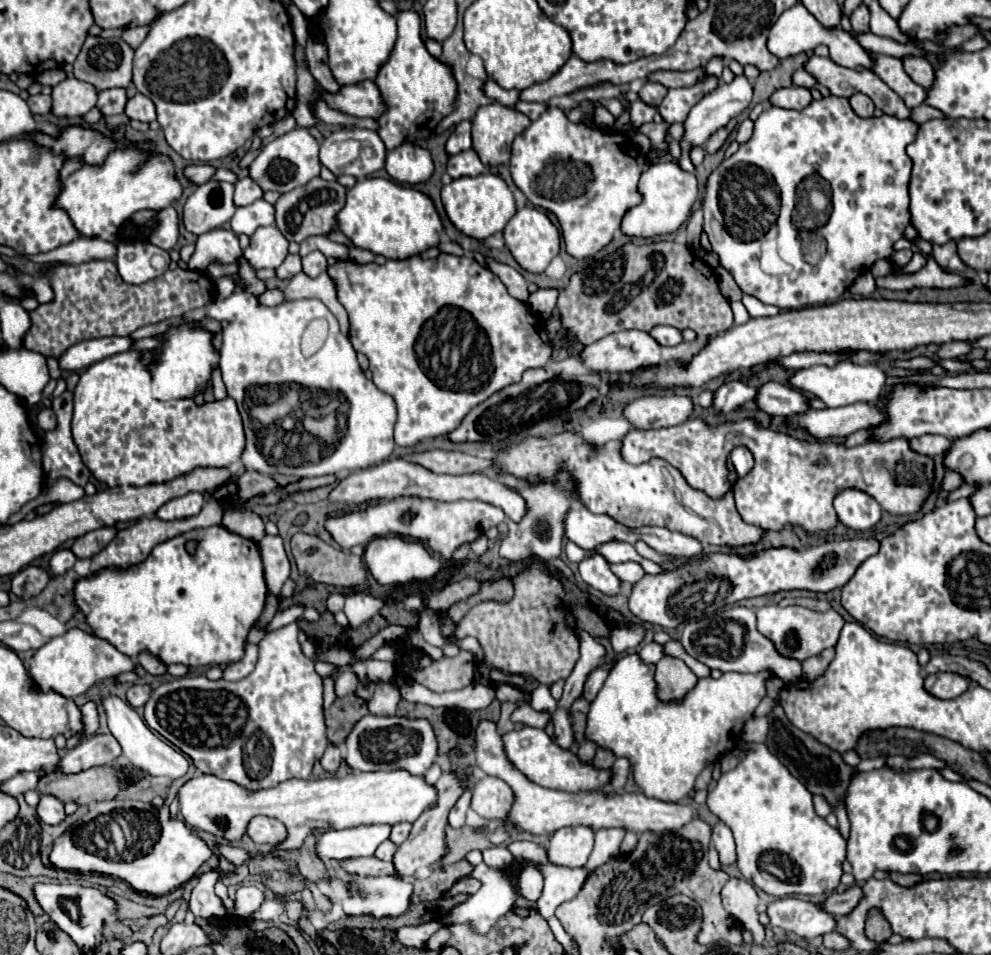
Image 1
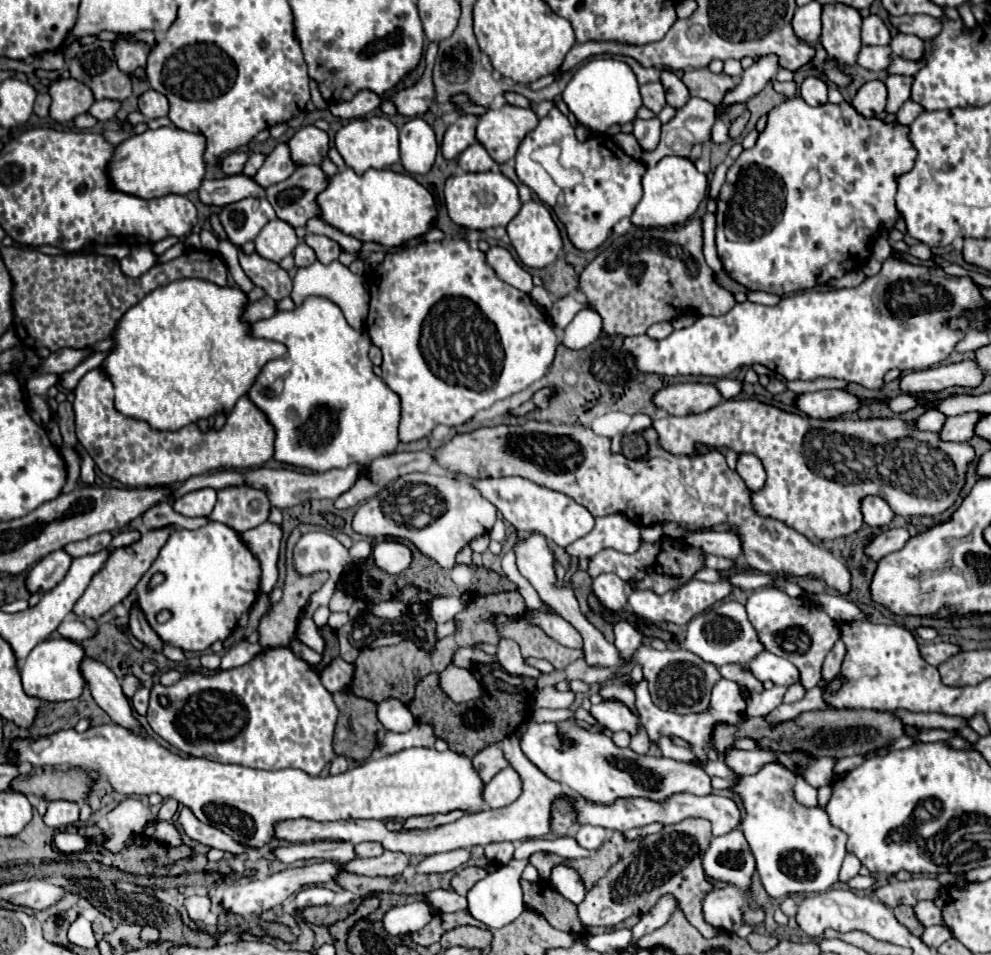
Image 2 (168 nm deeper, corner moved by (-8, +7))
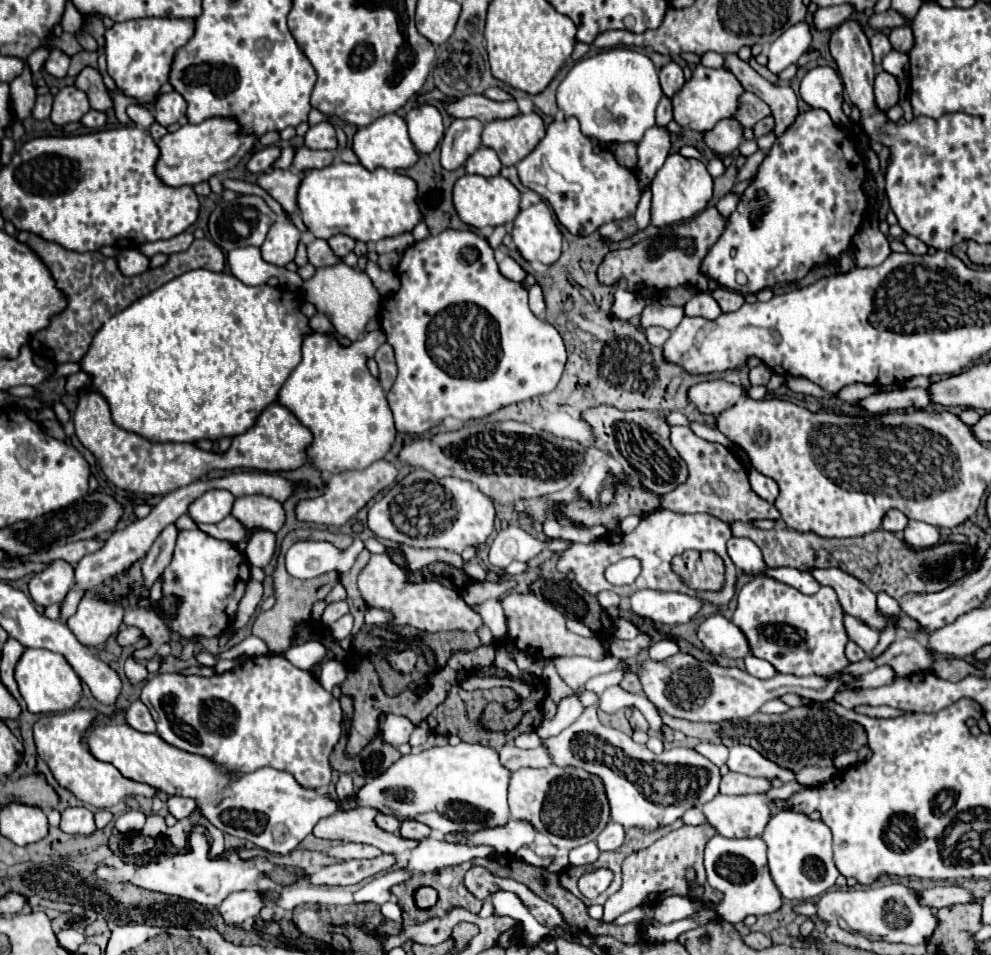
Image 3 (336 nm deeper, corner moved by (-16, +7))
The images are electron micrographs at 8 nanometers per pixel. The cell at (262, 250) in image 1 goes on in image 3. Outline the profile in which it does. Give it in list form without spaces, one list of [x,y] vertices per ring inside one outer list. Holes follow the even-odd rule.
[[[276,221],[270,231],[266,241],[262,243],[262,259],[270,265],[276,267],[286,267],[296,253],[296,245],[300,241],[300,231],[290,223],[290,221]]]

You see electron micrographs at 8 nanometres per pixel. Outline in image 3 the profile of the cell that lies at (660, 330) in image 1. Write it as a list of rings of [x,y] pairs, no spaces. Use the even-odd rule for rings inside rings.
[[[648,327],[646,339],[650,345],[664,345],[664,341],[670,337],[670,331],[664,327]]]

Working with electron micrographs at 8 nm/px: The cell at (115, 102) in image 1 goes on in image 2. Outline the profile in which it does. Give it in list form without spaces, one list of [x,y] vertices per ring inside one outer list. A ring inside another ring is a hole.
[[[96,101],[90,107],[90,113],[98,119],[98,121],[108,121],[112,119],[122,107],[122,101]]]

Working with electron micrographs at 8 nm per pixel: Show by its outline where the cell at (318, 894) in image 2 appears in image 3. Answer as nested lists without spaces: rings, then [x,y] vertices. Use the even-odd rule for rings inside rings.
[[[399,869],[387,873],[385,876],[378,877],[366,884],[366,887],[363,887],[363,889],[355,892],[355,902],[373,902],[382,905],[385,902],[391,901],[393,896],[390,888],[395,884],[406,881],[412,876],[413,874],[404,871],[404,869]]]

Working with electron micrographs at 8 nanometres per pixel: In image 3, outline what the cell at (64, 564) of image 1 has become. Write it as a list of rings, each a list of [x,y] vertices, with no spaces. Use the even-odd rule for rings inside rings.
[[[52,561],[42,573],[36,573],[30,581],[30,597],[36,605],[48,607],[60,603],[74,583],[74,567],[66,561]]]

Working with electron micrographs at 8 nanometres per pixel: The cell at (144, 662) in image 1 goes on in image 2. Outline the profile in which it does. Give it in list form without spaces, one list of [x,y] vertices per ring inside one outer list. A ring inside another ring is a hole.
[[[132,609],[130,611],[130,631],[132,631],[132,635],[140,641],[140,643],[144,643],[146,647],[150,647],[150,649],[154,649],[154,651],[162,651],[162,639],[150,629],[150,625],[148,625],[148,621],[146,621],[146,617],[144,617],[144,613],[140,611],[140,609]]]

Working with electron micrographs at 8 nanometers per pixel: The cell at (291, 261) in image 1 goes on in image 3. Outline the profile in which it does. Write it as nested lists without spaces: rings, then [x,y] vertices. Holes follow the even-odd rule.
[[[314,239],[312,243],[308,243],[308,259],[314,267],[332,267],[342,261],[332,253],[330,245],[324,239]]]

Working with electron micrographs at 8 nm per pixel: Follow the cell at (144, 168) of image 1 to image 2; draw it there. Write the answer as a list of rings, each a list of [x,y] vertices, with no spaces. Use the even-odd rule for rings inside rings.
[[[172,125],[132,135],[116,145],[112,161],[108,161],[108,177],[112,181],[112,189],[132,193],[134,197],[166,197],[168,193],[188,195],[200,187],[206,173],[202,159],[204,145],[206,143],[202,135],[188,133]]]

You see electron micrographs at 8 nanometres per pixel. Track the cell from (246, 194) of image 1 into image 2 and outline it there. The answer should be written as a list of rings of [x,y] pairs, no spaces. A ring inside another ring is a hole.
[[[280,143],[264,161],[264,165],[258,169],[258,173],[252,177],[254,183],[258,183],[260,187],[268,187],[268,185],[276,185],[284,179],[288,179],[294,173],[296,165],[290,161],[290,153],[288,153],[288,145]]]

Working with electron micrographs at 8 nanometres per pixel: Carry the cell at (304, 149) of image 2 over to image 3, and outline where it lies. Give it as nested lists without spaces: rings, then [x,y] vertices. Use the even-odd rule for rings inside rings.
[[[322,121],[314,127],[308,129],[308,133],[304,135],[304,145],[308,149],[336,149],[336,129],[332,123]]]

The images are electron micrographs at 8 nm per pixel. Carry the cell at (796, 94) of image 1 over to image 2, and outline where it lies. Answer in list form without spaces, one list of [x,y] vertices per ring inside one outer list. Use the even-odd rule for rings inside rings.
[[[808,77],[802,85],[800,85],[800,97],[808,103],[808,105],[822,105],[828,101],[828,89],[826,83],[820,77]]]

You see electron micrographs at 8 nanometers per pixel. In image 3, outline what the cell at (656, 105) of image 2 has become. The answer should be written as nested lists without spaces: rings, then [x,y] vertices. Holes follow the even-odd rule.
[[[662,97],[658,103],[658,109],[656,109],[656,125],[666,129],[670,121],[672,121],[672,103],[668,97]]]

